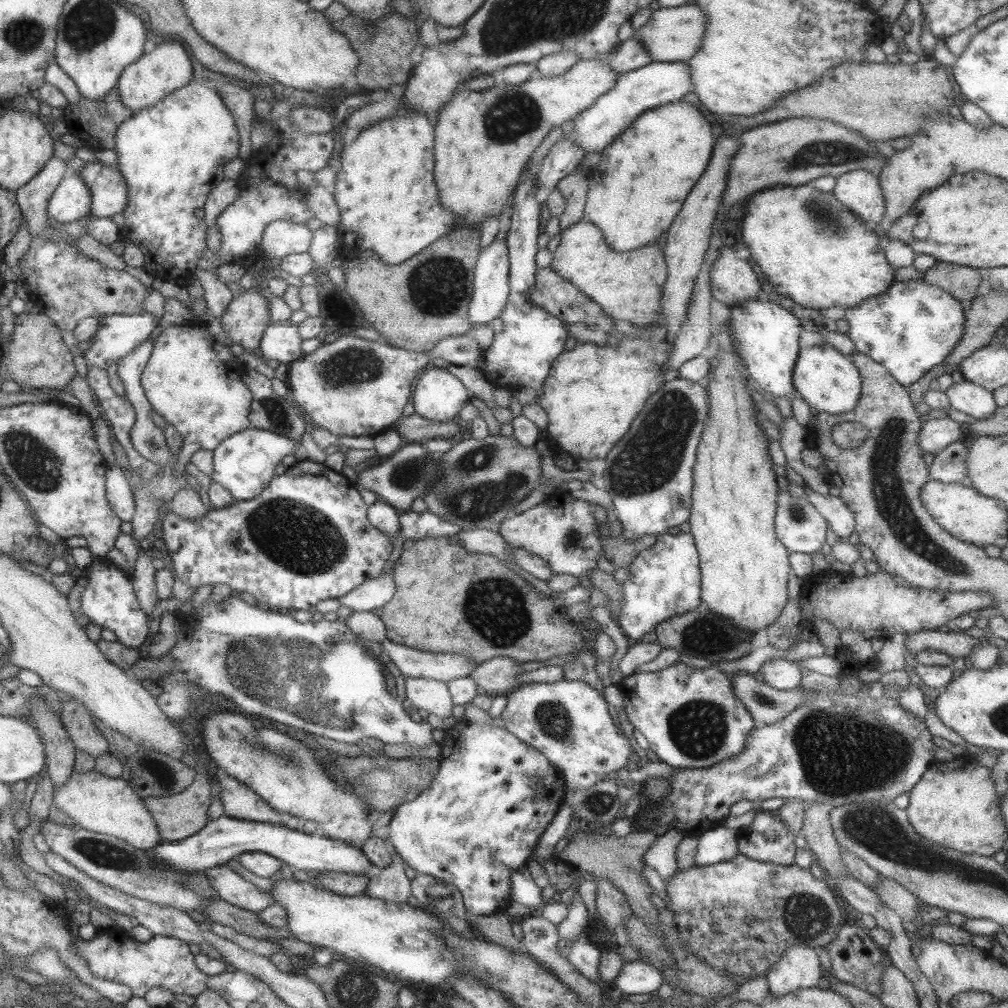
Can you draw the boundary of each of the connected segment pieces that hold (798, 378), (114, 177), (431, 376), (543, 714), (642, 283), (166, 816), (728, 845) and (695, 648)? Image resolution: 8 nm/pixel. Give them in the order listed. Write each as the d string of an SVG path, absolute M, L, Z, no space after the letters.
M820 343L799 352L794 366L792 381L794 388L813 411L839 415L856 408L861 397L862 377L850 355L842 354L830 343Z
M100 161L86 162L78 175L92 194L92 215L111 218L124 212L129 204L129 187L118 167Z
M428 366L414 390L415 413L433 421L455 420L462 407L473 396L447 367Z
M565 679L553 684L522 684L506 697L507 706L501 714L505 729L542 752L561 771L569 788L594 786L610 772L624 769L636 754L603 693L589 684Z
M582 220L562 230L562 240L552 255L554 260L549 267L597 302L608 316L628 321L637 328L657 324L664 317L660 299L668 278L668 267L665 252L657 241L628 252L614 251L606 243L602 229Z
M198 771L192 784L189 784L180 794L171 797L146 796L143 798L146 809L154 817L158 831L163 840L179 841L202 830L208 820L208 810L212 804L211 777L206 771Z
M717 826L700 833L694 862L696 866L708 866L729 861L738 856L739 830Z
M704 603L691 612L676 615L660 622L659 625L656 625L655 631L656 641L662 645L662 648L674 648L680 654L702 656L713 664L743 659L750 654L753 640L752 633L739 630L736 623L711 612Z

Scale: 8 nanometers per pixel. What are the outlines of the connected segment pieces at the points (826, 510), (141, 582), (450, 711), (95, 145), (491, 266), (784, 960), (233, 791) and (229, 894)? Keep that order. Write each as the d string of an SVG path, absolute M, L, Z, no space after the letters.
M808 486L803 488L803 494L816 506L816 510L826 519L839 540L848 540L855 534L854 513L842 497L822 495Z
M140 549L136 568L132 574L133 588L138 598L141 608L148 615L148 620L152 620L152 612L155 610L159 597L157 596L156 568L152 565L154 556L152 549L147 552Z
M406 677L405 691L414 710L424 708L442 719L455 715L457 706L446 682L423 677Z
M114 88L104 99L92 100L81 97L76 103L69 102L66 109L66 122L78 124L70 134L83 140L92 149L114 149L117 129L132 117L134 112L124 108L118 88Z
M494 241L481 250L475 266L475 289L470 301L469 320L475 328L488 326L492 320L500 317L509 297L509 256L508 245L502 241Z
M808 945L788 947L767 972L769 996L817 987L820 978L828 975L820 965L819 955L820 951Z
M220 771L218 782L225 816L254 822L285 824L286 816L273 810L267 802L248 785Z
M225 865L214 866L203 872L218 891L218 898L238 908L258 913L275 903L270 893L260 891L252 882Z

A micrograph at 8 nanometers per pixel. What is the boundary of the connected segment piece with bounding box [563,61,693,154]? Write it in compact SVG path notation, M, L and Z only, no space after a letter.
M650 62L643 68L620 75L610 91L597 98L593 106L575 119L574 127L570 133L564 132L563 138L570 136L570 140L586 154L601 153L644 112L679 102L687 92L692 91L692 80L686 63Z

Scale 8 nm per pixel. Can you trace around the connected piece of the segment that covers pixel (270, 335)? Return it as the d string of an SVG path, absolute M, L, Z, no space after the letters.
M280 320L271 321L266 327L258 353L266 357L270 363L282 368L304 355L303 339L300 337L297 324Z

